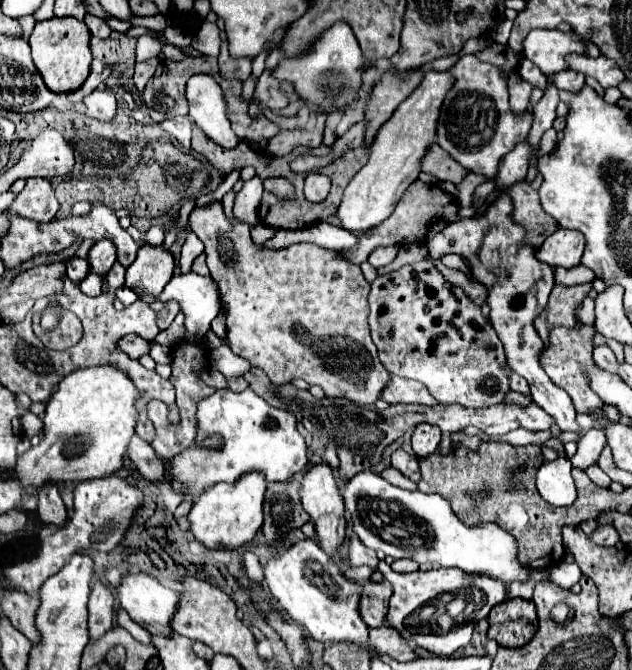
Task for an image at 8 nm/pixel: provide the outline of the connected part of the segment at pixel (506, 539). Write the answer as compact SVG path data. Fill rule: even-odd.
M362 472L356 474L344 486L342 496L358 538L368 548L382 550L386 556L392 556L396 560L412 558L418 564L430 562L432 566L438 568L460 568L470 574L490 574L492 578L498 578L506 584L514 580L526 580L530 574L530 570L522 568L522 564L516 560L516 542L506 530L502 530L496 524L480 524L476 528L464 526L450 510L450 504L438 494L424 494L420 490L416 492L402 490L388 484L374 472ZM388 500L402 502L410 518L404 520L398 518L398 514L390 512L386 508ZM418 520L424 520L422 532L416 530L416 524L420 524Z

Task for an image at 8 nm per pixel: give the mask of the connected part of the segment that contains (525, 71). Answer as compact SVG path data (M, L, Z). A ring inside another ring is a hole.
M530 60L521 61L518 72L524 80L541 89L541 71Z

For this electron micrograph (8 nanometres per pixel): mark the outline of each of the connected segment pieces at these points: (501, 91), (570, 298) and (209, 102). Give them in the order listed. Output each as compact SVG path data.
M464 56L448 70L448 74L452 76L454 84L448 90L440 108L440 112L446 114L440 114L438 118L436 142L466 170L492 178L498 170L500 158L514 150L518 142L524 142L530 130L532 114L516 116L510 112L508 86L502 74L498 74L496 66L480 62L474 56Z
M582 284L582 286L554 286L548 306L546 310L534 320L534 328L540 334L542 342L548 342L550 338L550 330L564 326L564 328L574 328L576 320L574 320L574 308L576 304L580 304L588 292L590 292L592 284Z
M194 74L186 86L186 98L190 104L190 118L224 148L234 148L238 136L230 128L226 116L226 100L218 82L208 74Z

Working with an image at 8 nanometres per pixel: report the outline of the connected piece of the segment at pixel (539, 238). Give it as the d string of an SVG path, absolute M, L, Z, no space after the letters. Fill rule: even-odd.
M536 174L532 182L514 184L508 190L514 202L514 218L518 220L518 224L526 228L528 232L526 238L534 248L540 248L542 242L558 230L558 222L554 222L554 218L550 218L550 214L542 210L538 196L540 186L542 186L542 174Z

